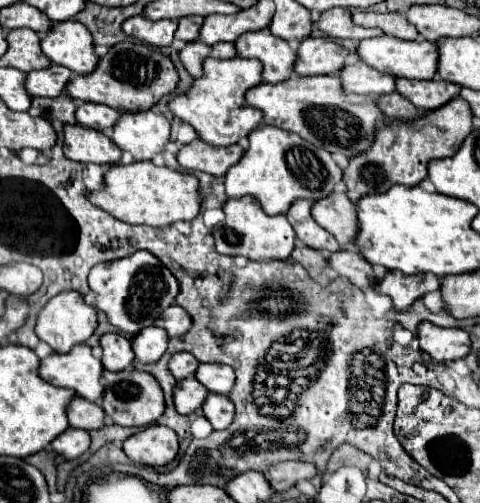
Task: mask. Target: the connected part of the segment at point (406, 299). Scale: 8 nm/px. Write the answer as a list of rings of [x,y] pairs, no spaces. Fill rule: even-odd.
[[[391,270],[375,284],[375,292],[393,298],[395,310],[407,310],[415,300],[439,288],[441,288],[441,278],[435,274],[405,276],[403,272],[391,272]]]

